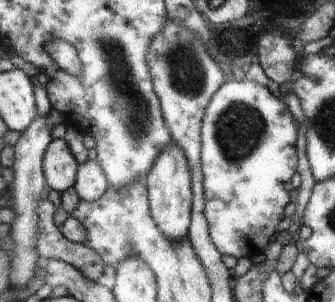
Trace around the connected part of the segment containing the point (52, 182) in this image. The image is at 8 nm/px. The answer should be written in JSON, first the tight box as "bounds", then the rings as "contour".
{"bounds":[45,139,81,193],"contour":[[[55,139],[47,150],[45,173],[49,187],[64,193],[77,184],[81,164],[65,139]]]}

